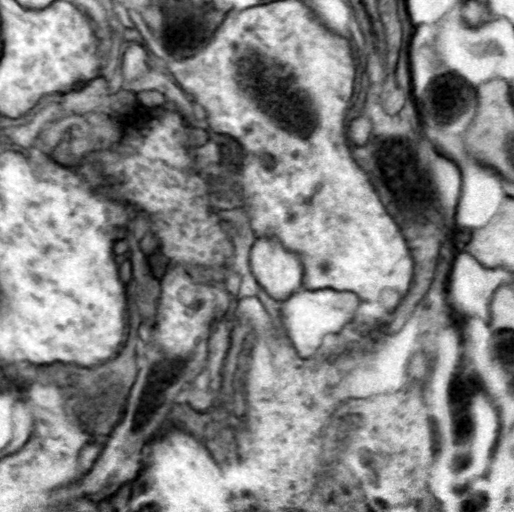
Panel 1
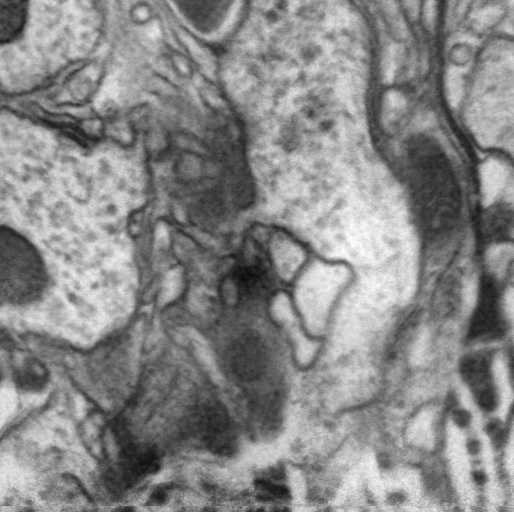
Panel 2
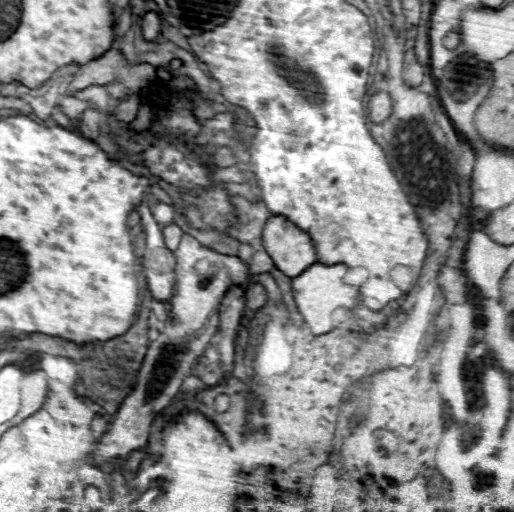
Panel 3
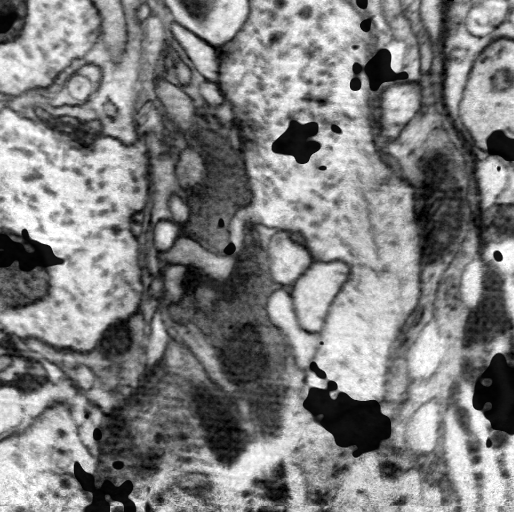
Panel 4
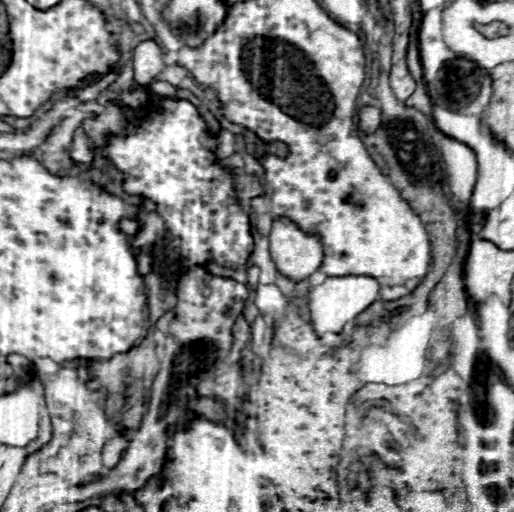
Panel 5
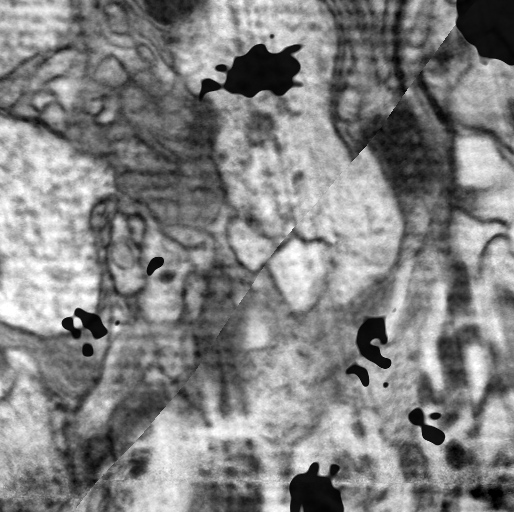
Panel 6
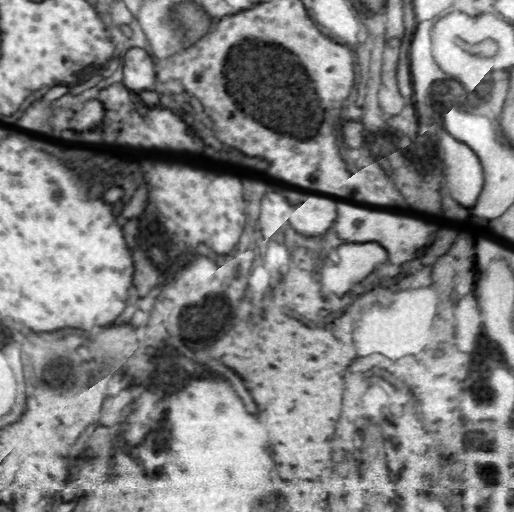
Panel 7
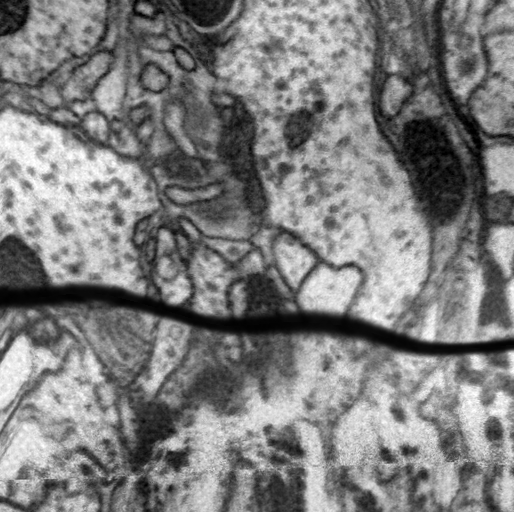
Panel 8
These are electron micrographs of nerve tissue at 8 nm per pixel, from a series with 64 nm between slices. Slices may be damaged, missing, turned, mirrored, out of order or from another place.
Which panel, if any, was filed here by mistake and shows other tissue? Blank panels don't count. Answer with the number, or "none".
none

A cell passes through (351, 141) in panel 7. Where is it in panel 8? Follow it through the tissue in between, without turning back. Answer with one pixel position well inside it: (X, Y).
(396, 90)

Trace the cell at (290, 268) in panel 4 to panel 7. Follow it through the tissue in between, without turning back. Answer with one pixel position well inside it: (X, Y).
(312, 210)

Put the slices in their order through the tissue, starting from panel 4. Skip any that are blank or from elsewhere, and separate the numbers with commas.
4, 2, 8, 6, 3, 1, 5, 7

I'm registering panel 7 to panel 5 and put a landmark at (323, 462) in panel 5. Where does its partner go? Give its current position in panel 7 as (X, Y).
(322, 431)

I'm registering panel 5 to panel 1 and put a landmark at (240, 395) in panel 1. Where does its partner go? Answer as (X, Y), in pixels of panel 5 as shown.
(262, 384)

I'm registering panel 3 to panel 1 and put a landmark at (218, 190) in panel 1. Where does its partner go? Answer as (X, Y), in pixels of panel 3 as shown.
(233, 164)

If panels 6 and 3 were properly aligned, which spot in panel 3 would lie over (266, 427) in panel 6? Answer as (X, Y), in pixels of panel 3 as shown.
(289, 451)

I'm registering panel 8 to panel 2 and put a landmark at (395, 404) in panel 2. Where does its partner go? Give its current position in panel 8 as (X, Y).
(409, 360)

